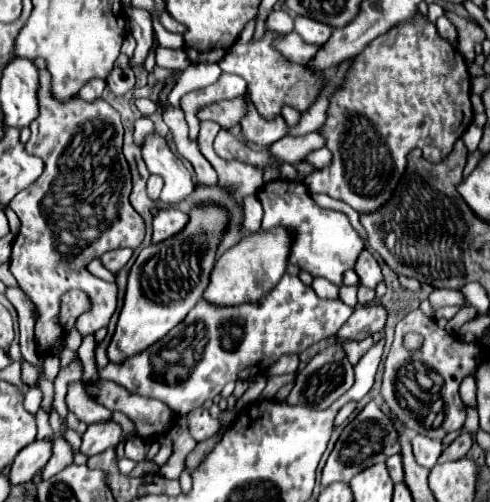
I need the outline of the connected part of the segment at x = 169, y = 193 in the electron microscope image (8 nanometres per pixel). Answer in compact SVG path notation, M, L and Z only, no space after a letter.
M152 132L144 138L142 160L150 174L160 174L164 178L164 190L160 194L164 202L180 202L194 190L188 170L172 154L166 140L158 132Z

